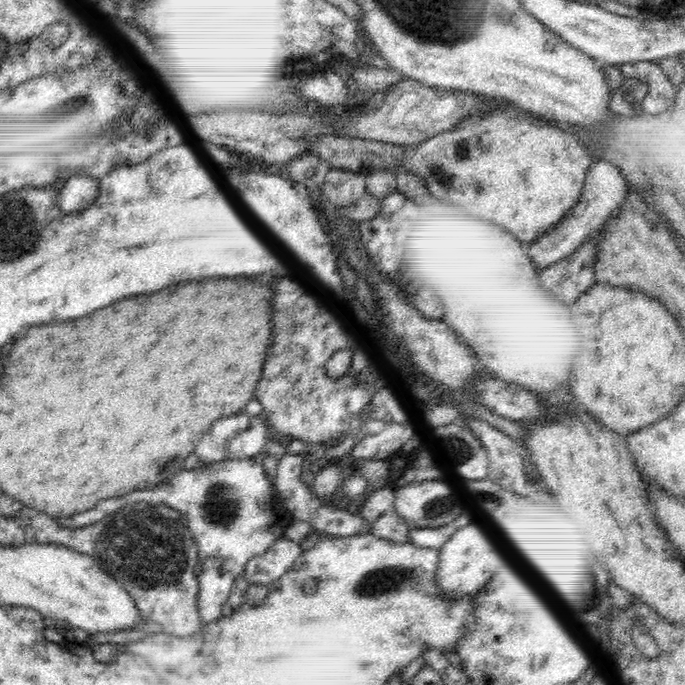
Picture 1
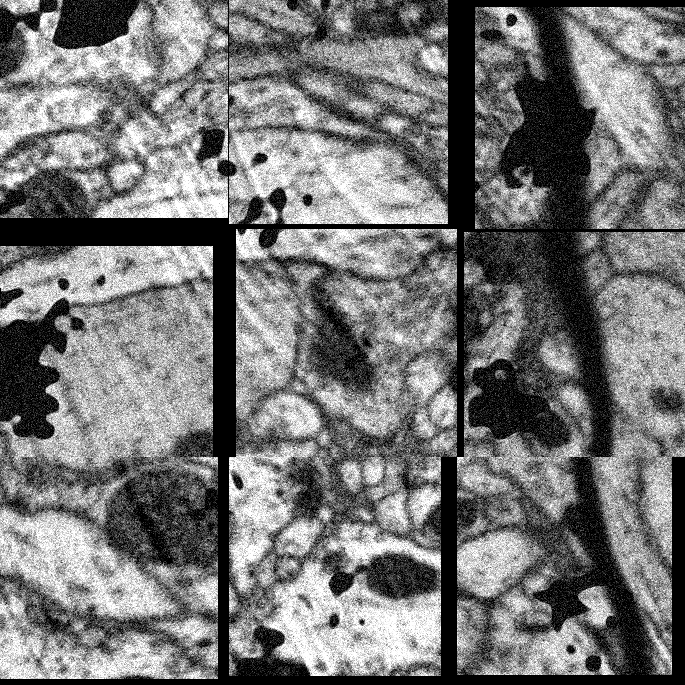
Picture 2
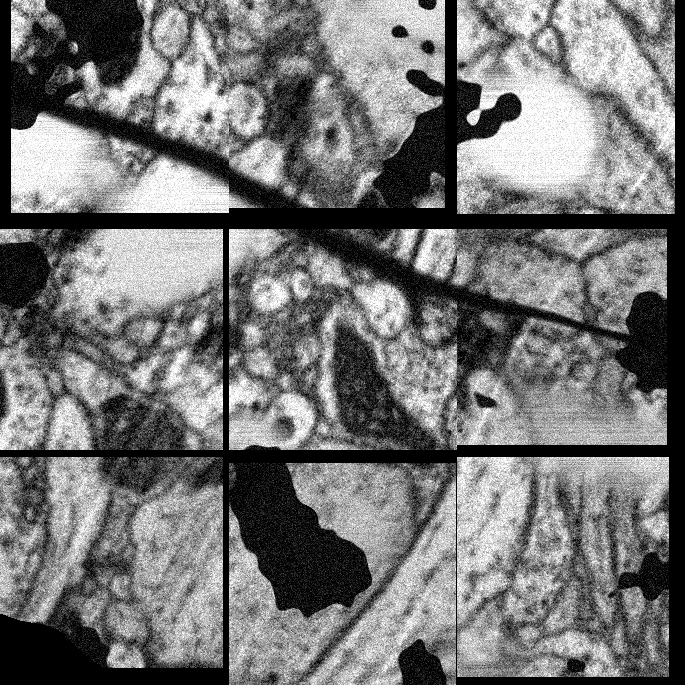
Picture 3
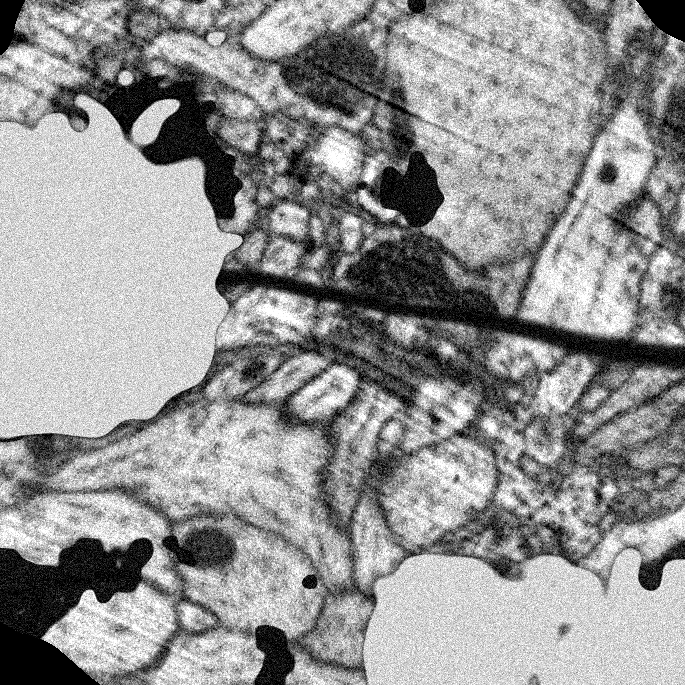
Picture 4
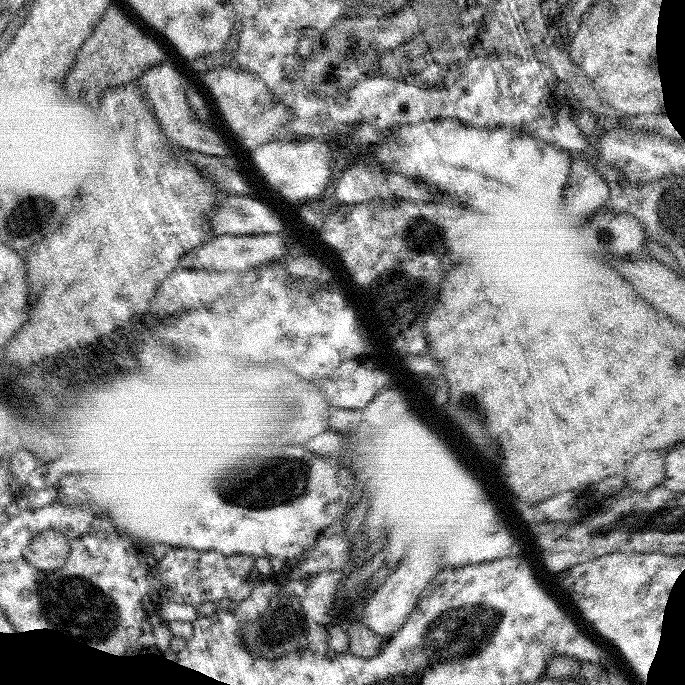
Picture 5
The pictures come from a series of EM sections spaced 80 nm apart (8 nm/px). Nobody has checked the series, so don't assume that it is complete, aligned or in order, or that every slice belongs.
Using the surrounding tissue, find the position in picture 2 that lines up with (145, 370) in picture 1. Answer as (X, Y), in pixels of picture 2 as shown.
(169, 351)

